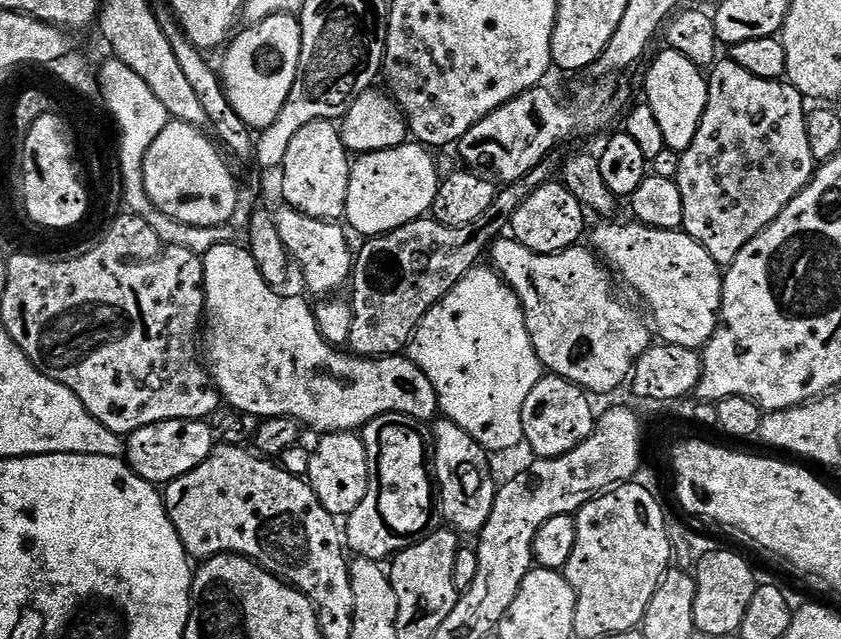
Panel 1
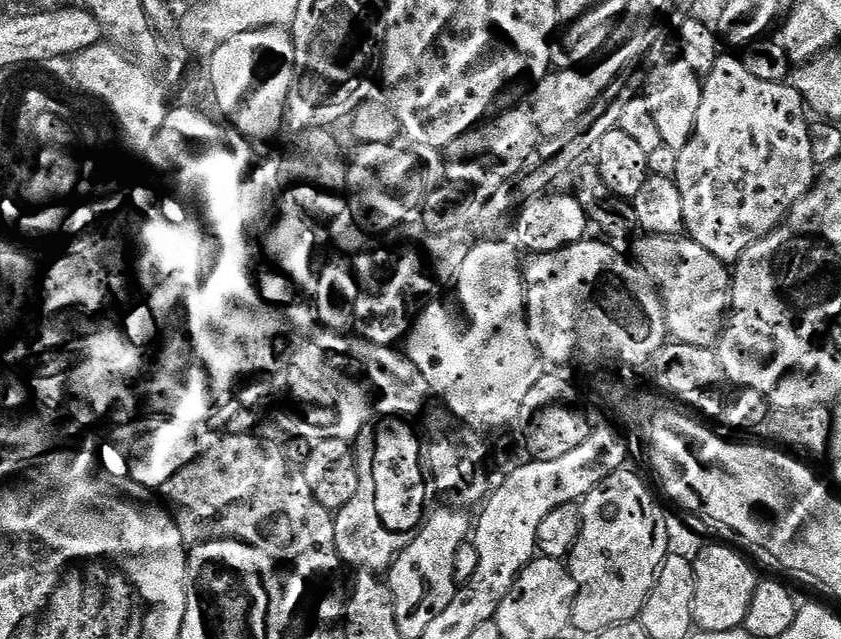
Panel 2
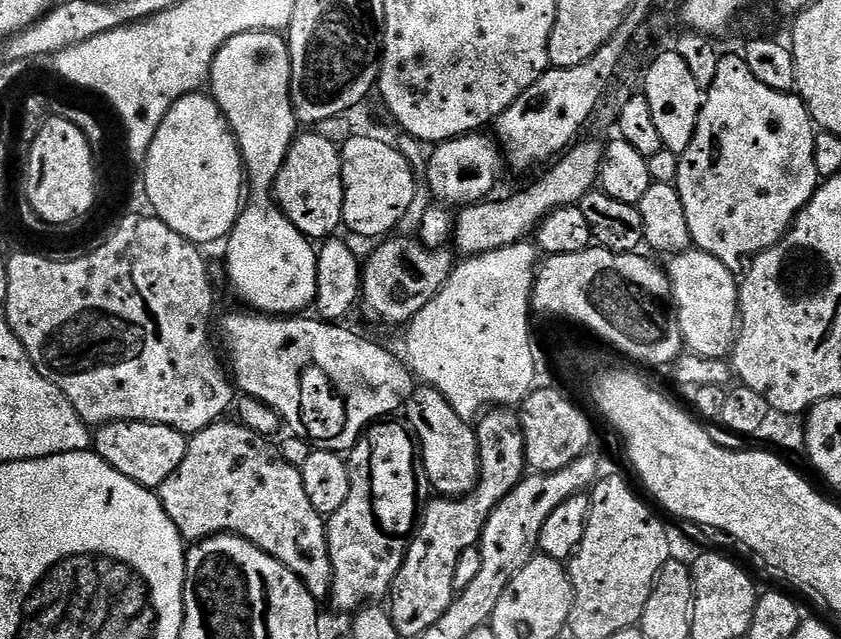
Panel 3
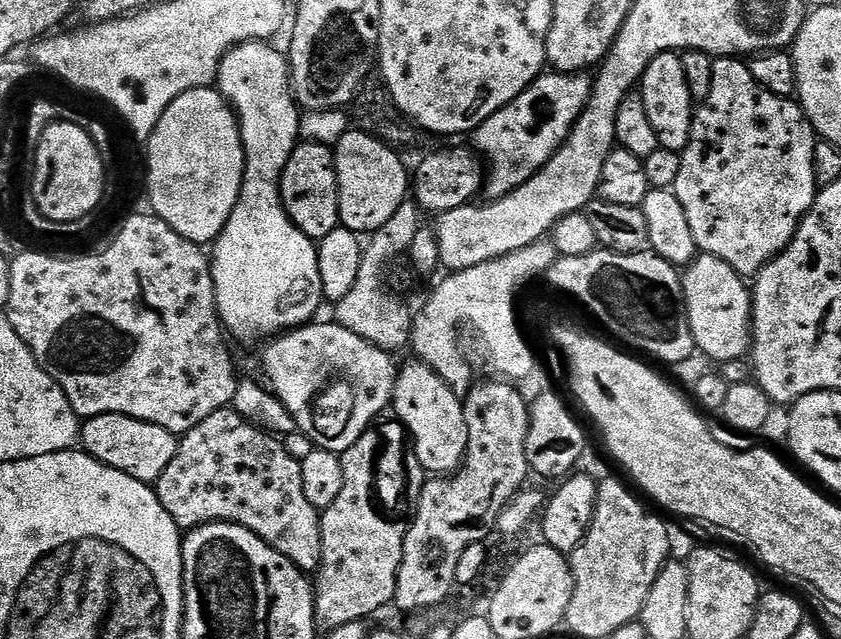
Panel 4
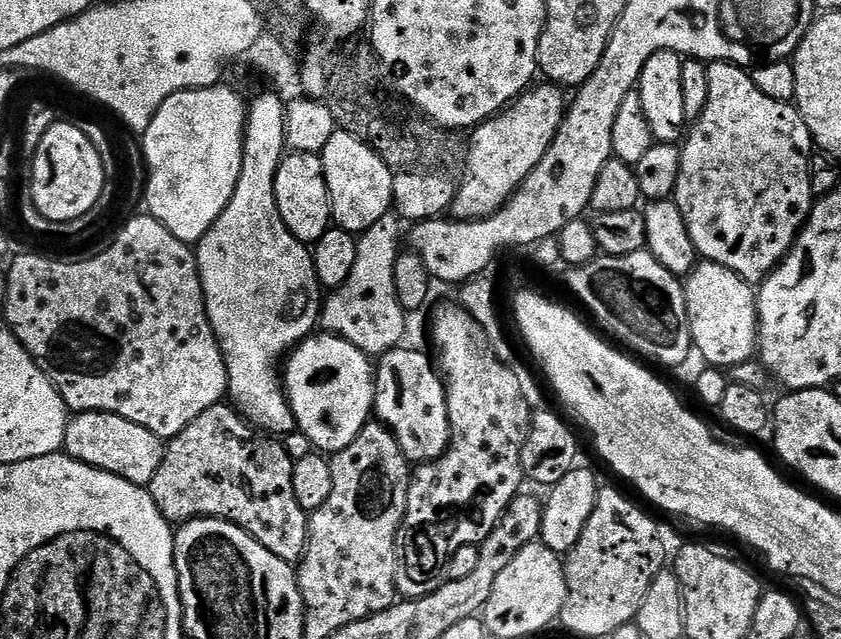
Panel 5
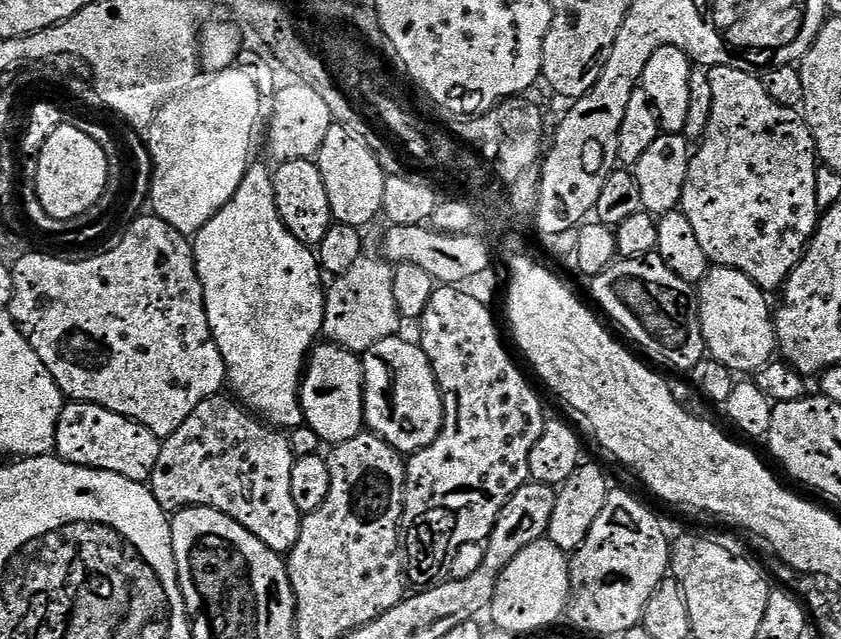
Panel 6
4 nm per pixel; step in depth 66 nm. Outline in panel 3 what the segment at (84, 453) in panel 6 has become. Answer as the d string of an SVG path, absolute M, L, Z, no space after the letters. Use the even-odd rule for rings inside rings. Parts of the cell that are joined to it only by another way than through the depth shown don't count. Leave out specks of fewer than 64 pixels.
M116 420L112 424L99 425L94 432L94 451L97 456L101 456L107 464L114 466L114 470L118 470L118 474L126 474L126 478L138 482L144 488L153 490L159 490L162 482L166 482L166 478L170 478L170 474L174 474L174 470L182 462L187 449L188 440L185 433L174 430L165 424L147 424L137 420Z

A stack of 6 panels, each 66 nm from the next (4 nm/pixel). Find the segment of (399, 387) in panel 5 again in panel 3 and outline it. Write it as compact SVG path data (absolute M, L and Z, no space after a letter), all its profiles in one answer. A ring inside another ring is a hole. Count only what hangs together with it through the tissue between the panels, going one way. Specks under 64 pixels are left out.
M427 386L421 389L420 393L417 391L407 401L406 412L408 408L407 423L418 441L418 456L422 461L423 475L424 472L428 475L429 482L440 491L437 493L441 497L467 496L480 478L480 451L476 445L473 425L454 414L454 406L446 402L441 392Z

